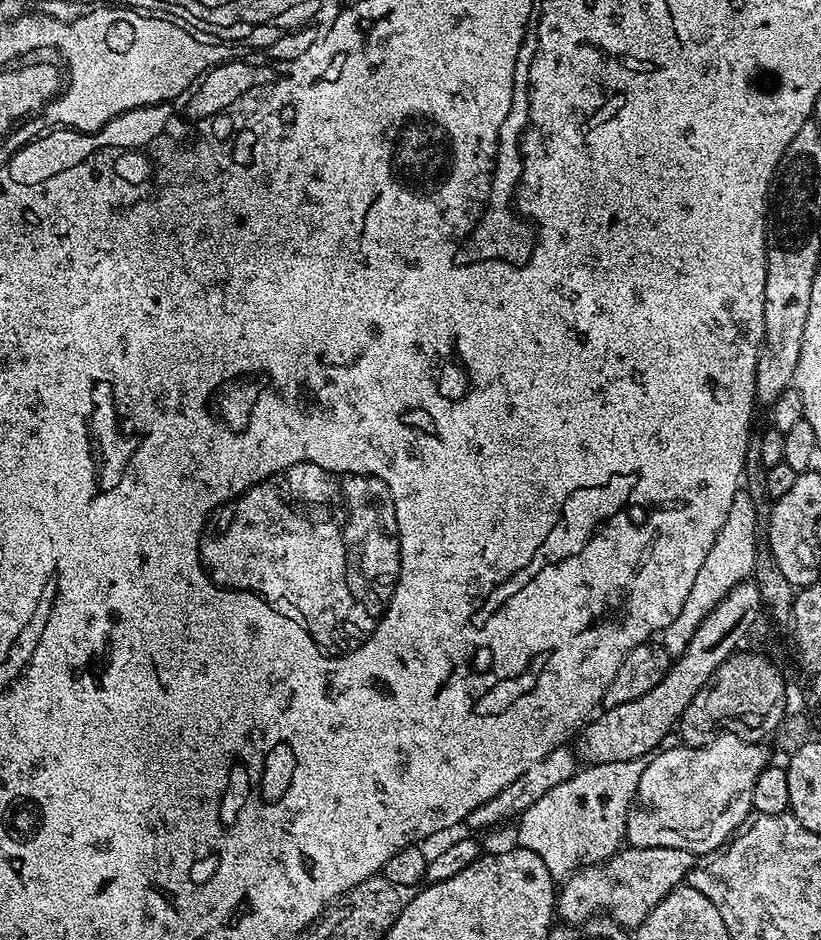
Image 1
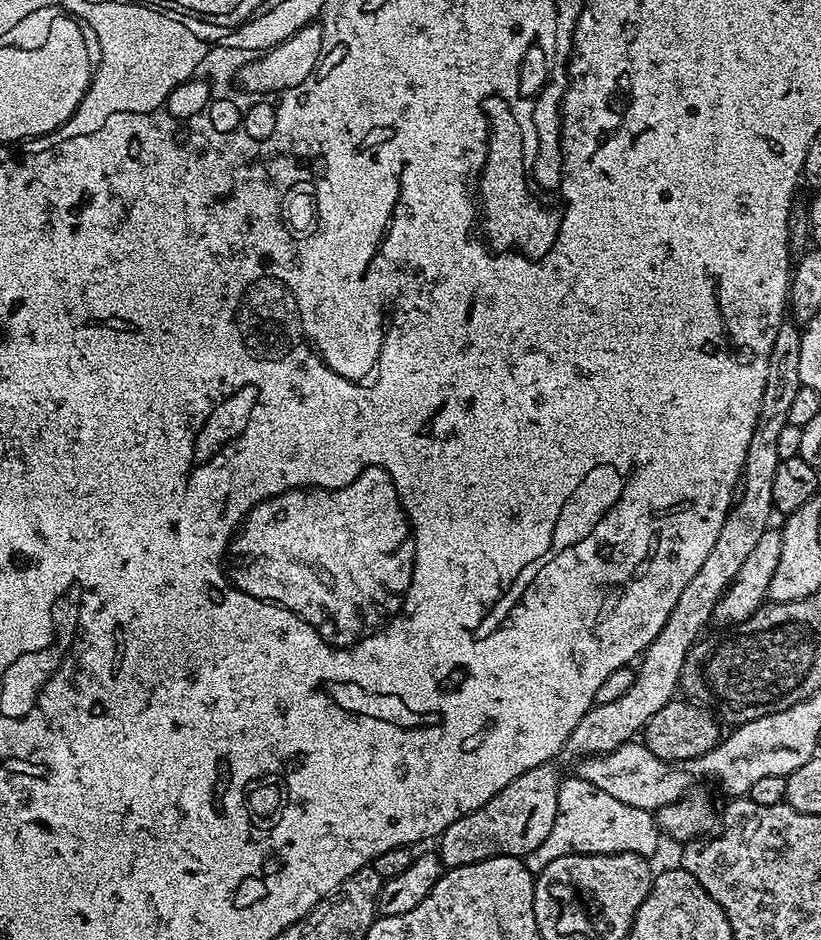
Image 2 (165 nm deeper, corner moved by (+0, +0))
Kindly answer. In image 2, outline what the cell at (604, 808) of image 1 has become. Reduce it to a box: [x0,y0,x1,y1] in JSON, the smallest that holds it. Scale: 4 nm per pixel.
[526,774,660,874]

